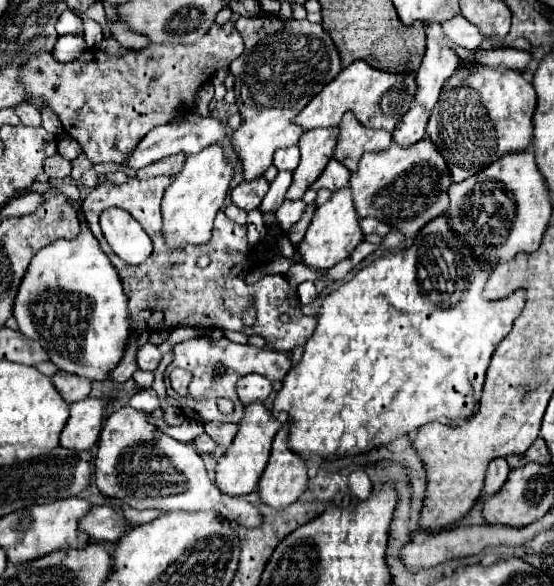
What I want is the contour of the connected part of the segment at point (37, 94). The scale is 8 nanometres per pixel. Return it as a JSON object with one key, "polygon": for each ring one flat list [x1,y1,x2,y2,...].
{"polygon":[[233,21,225,25,213,23,207,35,191,45,171,45,171,43,149,43,141,51,127,51,125,55,107,55,101,49,85,49,75,61,61,63,53,59,51,53,39,55,21,67,21,83,27,87,27,95,37,101,53,107,61,119,65,131,79,141,83,153,91,163,117,163,123,165,129,153,135,151,139,141,155,127,171,123,179,115,187,115,195,107,197,89,211,81,213,75,221,69,227,69,233,59,243,53,243,39,235,29]]}

